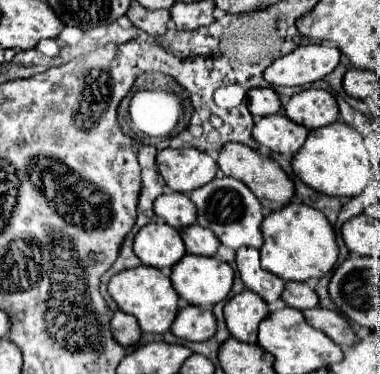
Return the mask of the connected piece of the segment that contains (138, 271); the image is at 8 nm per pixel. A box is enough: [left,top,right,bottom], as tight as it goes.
[107,264,179,334]

